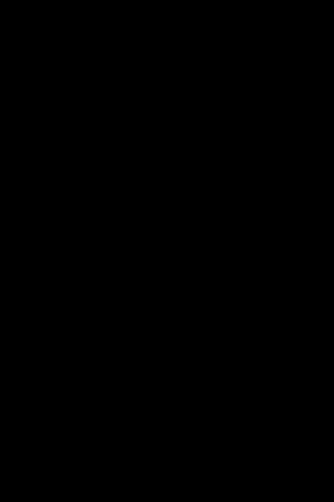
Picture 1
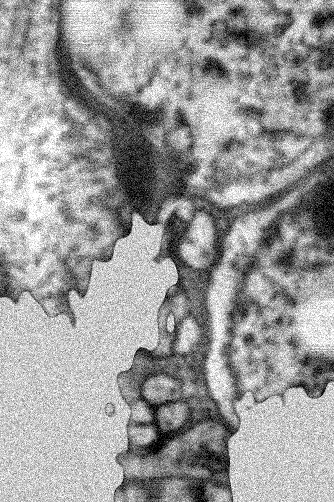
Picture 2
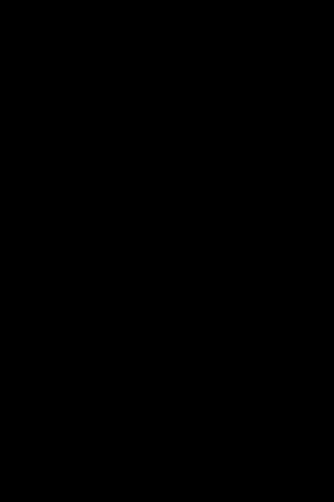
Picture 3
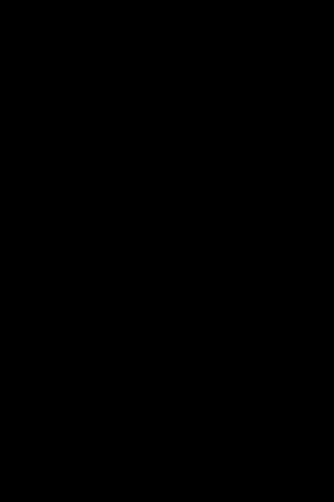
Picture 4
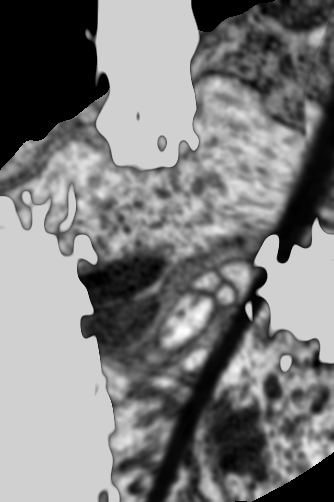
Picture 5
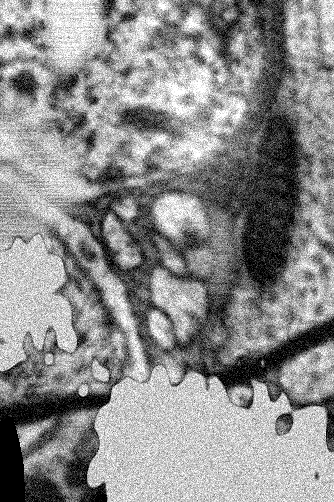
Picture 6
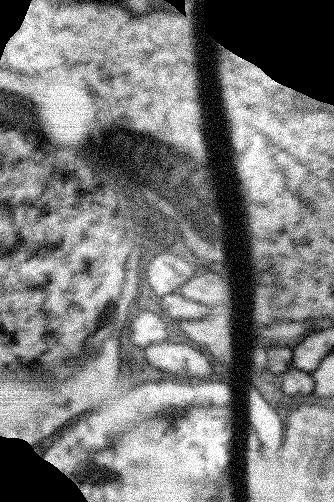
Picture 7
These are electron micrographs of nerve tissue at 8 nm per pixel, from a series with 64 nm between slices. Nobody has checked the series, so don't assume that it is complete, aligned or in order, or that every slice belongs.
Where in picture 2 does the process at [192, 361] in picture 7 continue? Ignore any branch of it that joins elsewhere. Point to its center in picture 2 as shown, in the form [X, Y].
[197, 248]

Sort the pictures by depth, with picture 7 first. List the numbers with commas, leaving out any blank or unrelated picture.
7, 6, 5, 2

